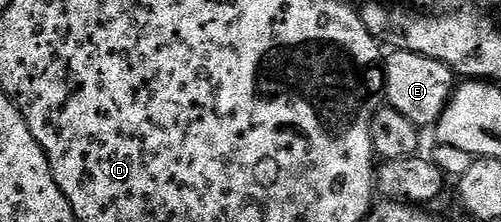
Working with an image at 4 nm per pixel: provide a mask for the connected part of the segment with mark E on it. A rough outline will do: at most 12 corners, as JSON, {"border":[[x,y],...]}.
{"border":[[384,56],[390,108],[429,129],[455,90],[443,61]]}

